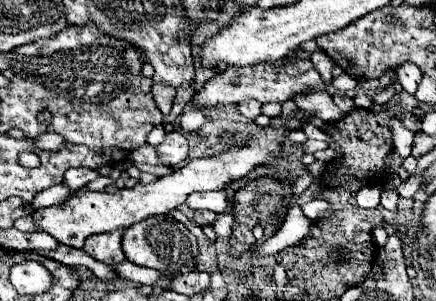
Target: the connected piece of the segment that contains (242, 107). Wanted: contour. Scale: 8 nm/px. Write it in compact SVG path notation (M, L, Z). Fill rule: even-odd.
M249 100L249 102L241 102L239 104L239 112L243 116L247 116L249 120L255 120L261 114L261 104L257 100Z

